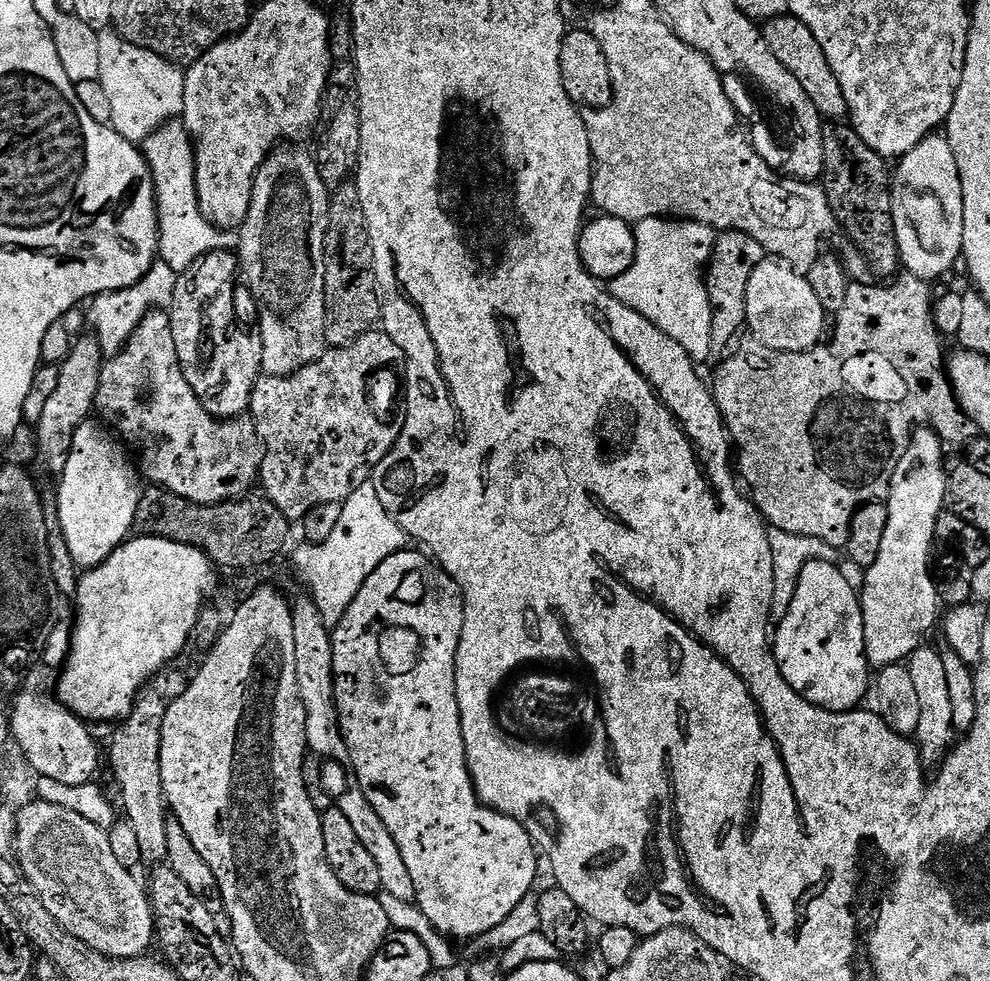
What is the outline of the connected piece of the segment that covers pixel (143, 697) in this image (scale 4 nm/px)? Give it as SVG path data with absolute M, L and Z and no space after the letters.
M152 686L145 687L136 698L136 704L132 713L119 721L116 733L112 736L112 770L120 786L122 804L126 810L125 819L127 823L134 826L134 832L138 839L138 848L141 861L148 864L156 864L167 859L166 850L166 826L168 819L168 807L164 798L164 787L162 786L161 764L160 764L160 742L162 740L162 722L166 718L168 704Z

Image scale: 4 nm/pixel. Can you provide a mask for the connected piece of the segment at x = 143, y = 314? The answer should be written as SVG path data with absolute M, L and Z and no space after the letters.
M160 258L134 286L117 292L106 292L103 296L95 297L90 304L92 309L88 312L88 320L92 323L91 331L95 335L96 343L100 345L101 353L108 358L119 355L125 349L125 345L131 341L137 326L146 319L149 312L164 310L171 305L176 296L177 287L178 274Z

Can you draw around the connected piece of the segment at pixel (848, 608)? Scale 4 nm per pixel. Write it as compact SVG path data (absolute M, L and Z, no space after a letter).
M815 560L814 562L806 562L806 566L802 570L802 574L798 578L798 590L794 590L794 598L790 602L790 610L786 610L786 618L782 618L780 624L774 628L774 655L776 664L780 667L780 676L789 684L806 702L810 702L814 706L824 708L828 712L851 712L859 709L860 704L864 700L864 695L870 692L870 665L868 656L864 653L864 619L862 618L862 610L860 609L860 597L857 589L852 589L852 584L839 572L836 564L831 564L825 560Z

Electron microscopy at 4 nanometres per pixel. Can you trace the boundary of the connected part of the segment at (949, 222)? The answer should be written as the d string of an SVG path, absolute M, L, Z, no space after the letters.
M933 134L927 136L922 142L918 142L918 146L914 146L914 150L910 150L906 155L899 157L897 166L894 168L894 179L892 181L892 221L894 222L894 230L896 231L896 245L900 251L900 262L903 271L909 276L917 276L919 280L927 280L936 282L939 276L944 276L951 270L962 256L962 218L964 211L962 210L962 182L958 174L958 162L954 162L954 150L950 150L950 142L947 135Z

